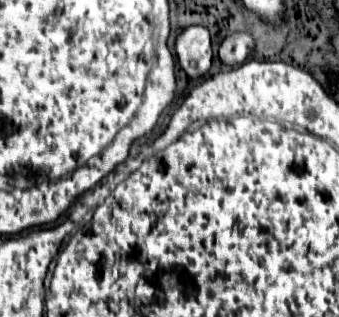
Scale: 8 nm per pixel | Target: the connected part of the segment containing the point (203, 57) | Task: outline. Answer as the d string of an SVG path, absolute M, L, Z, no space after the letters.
M190 26L176 38L176 54L180 66L190 78L200 78L212 64L210 32L204 26Z

